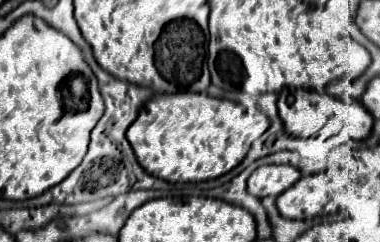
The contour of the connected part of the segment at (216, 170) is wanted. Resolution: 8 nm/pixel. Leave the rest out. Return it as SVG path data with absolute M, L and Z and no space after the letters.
M157 94L143 104L135 122L127 128L127 140L139 164L167 182L203 182L219 178L235 168L251 142L269 128L269 118L257 108L213 98L209 94Z

